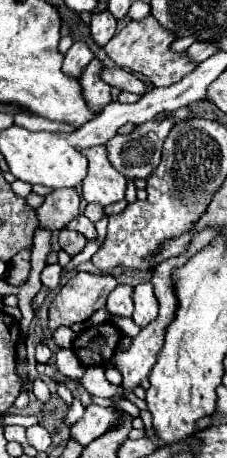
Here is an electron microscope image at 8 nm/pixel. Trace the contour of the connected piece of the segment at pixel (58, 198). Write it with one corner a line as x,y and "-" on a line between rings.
56,189
52,191
44,203
36,209
38,227
60,231
64,229
74,217
78,217
78,203
80,197
76,189

